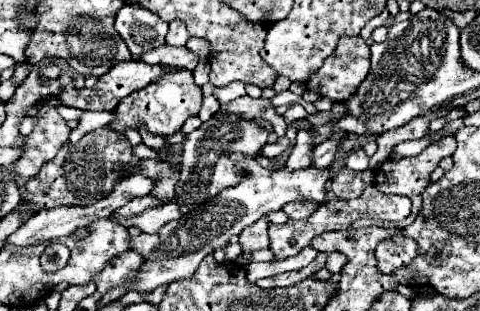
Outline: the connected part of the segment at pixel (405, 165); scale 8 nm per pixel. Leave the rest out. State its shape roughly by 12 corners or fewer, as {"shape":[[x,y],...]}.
{"shape":[[442,138],[420,156],[386,160],[374,170],[374,186],[412,200],[410,226],[422,206],[422,190],[438,162],[456,150]]}

